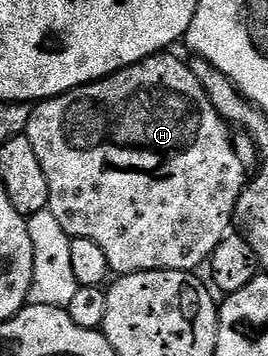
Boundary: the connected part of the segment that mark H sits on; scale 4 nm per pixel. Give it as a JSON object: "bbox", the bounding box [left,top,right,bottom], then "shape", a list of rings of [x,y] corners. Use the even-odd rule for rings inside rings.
{"bbox":[24,53,247,277],"shape":[[[162,53],[160,55],[152,55],[143,61],[139,61],[130,67],[124,67],[121,71],[117,71],[114,75],[108,75],[105,79],[100,79],[94,83],[88,83],[82,87],[71,89],[67,93],[57,95],[54,99],[42,99],[33,107],[31,113],[31,121],[27,121],[27,129],[24,135],[31,141],[31,146],[35,148],[35,154],[39,156],[39,165],[43,165],[43,174],[47,176],[47,189],[49,190],[49,206],[47,208],[51,213],[55,213],[59,225],[63,225],[63,229],[67,229],[70,239],[86,239],[87,241],[95,241],[95,245],[99,245],[99,249],[103,249],[103,253],[107,257],[107,265],[110,272],[114,276],[120,277],[130,275],[131,273],[143,273],[144,271],[187,271],[196,272],[197,266],[208,264],[209,258],[213,256],[213,250],[230,234],[231,228],[234,226],[233,214],[235,213],[235,205],[239,201],[239,197],[244,193],[247,186],[247,178],[245,179],[245,165],[241,161],[240,155],[233,148],[233,143],[229,140],[230,124],[224,123],[219,117],[219,113],[215,113],[215,105],[211,105],[211,101],[207,101],[207,93],[203,93],[203,85],[199,85],[199,77],[195,77],[195,73],[191,73],[188,62],[183,58],[176,59],[173,53]]]}

